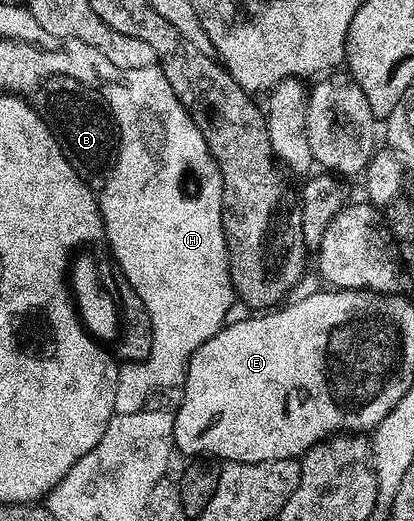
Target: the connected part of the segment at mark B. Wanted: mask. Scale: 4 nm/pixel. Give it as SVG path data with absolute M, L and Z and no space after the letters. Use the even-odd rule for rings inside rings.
M55 74L36 87L34 105L54 140L58 140L62 156L70 160L70 168L74 168L88 186L103 187L114 168L118 135L108 103L86 84L70 76Z

